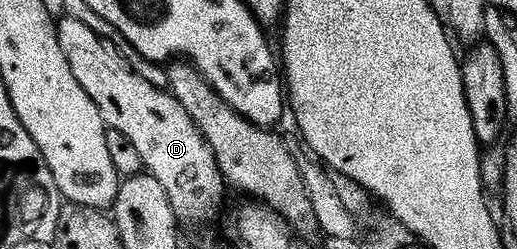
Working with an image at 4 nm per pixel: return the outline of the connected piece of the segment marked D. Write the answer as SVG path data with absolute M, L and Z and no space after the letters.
M68 16L56 19L59 44L63 48L63 56L67 56L67 64L71 64L71 72L75 80L91 96L95 108L99 108L99 116L104 120L106 127L123 132L135 143L141 157L141 165L159 184L163 184L163 192L167 192L167 200L171 200L171 208L175 212L178 223L189 226L201 226L209 222L221 210L221 201L225 198L227 183L217 167L215 156L211 148L205 143L205 137L199 128L187 116L183 104L175 100L175 96L165 88L155 84L147 84L140 72L130 66L127 59L119 56L116 45L110 39L101 37L94 32L83 20L75 20Z

